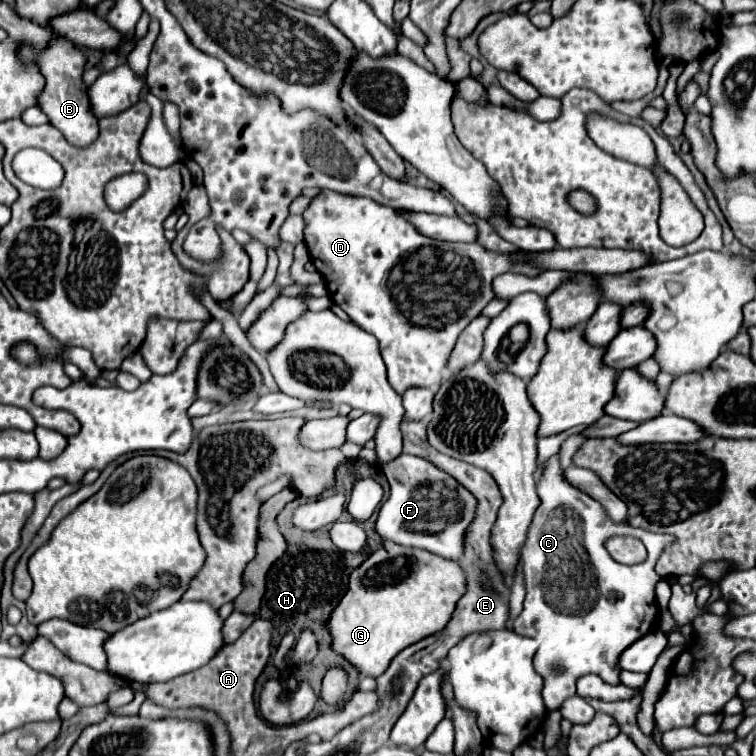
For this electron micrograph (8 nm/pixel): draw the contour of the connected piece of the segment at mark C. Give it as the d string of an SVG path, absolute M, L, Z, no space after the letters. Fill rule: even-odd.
M558 454L550 456L544 462L544 472L536 482L536 488L542 504L534 514L526 544L522 548L526 598L522 614L514 620L514 632L526 638L534 638L540 644L532 664L534 670L544 678L542 698L546 708L558 710L562 700L576 694L576 680L584 674L600 674L604 682L620 684L620 654L656 628L658 602L654 596L654 586L658 584L660 576L656 574L654 566L662 550L672 542L672 536L654 534L640 528L632 528L630 524L612 522L604 512L602 504L598 504L594 498L590 498L586 492L572 486L564 478ZM614 536L634 536L642 540L642 544L648 548L648 558L636 566L624 566L616 562L604 546L606 540ZM558 666L564 666L562 674L556 672Z

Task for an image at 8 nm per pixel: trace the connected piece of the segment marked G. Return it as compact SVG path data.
M386 540L382 548L374 550L370 558L350 574L348 592L344 594L344 598L340 600L340 604L336 606L336 610L328 620L328 630L332 634L332 648L346 660L350 660L362 676L378 678L380 674L384 674L390 660L406 646L416 644L418 640L444 630L464 592L466 592L466 574L462 572L456 560L452 562L442 556L438 558L422 548L406 548Z

